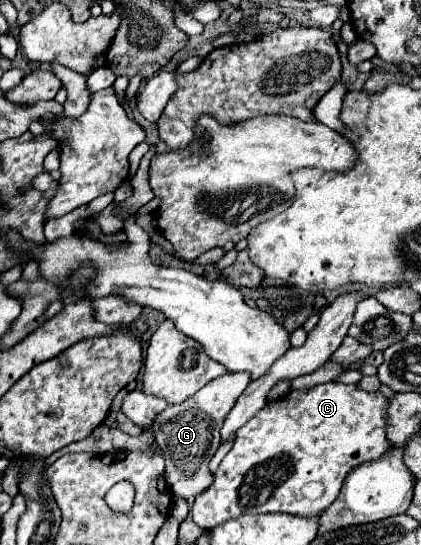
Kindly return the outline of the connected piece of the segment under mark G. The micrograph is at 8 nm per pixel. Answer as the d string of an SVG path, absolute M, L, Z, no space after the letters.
M228 372L218 379L212 379L212 383L204 385L196 395L192 395L184 403L166 407L152 421L154 441L160 447L166 461L164 479L174 495L192 503L196 495L200 495L202 491L208 489L208 485L212 485L214 475L210 473L208 463L220 447L220 427L228 411L234 407L236 399L248 387L248 383L250 383L248 372Z

